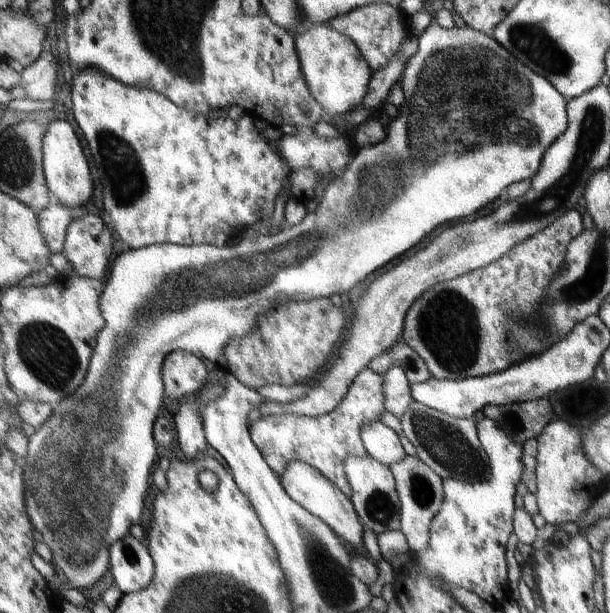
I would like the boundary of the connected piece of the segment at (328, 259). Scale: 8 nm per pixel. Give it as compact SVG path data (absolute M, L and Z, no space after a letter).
M430 23L418 36L418 52L408 59L407 65L401 74L399 87L402 88L406 100L397 108L396 120L392 120L386 140L374 146L355 147L350 162L324 189L324 195L318 208L307 214L304 220L296 226L283 226L278 234L263 235L254 230L252 225L246 228L236 244L217 247L214 245L175 245L170 243L142 247L140 249L124 251L120 254L103 286L99 298L100 312L105 325L97 334L97 343L92 353L88 372L84 382L74 394L63 397L53 412L34 434L29 437L27 455L22 460L24 488L24 502L26 514L32 526L42 534L43 542L50 548L54 559L53 566L60 575L66 576L70 584L74 584L79 591L90 588L106 574L110 566L110 546L117 540L122 540L130 532L132 524L140 523L142 502L148 494L150 482L150 468L152 462L158 460L156 456L156 441L153 437L153 426L157 416L163 413L162 398L164 398L164 383L162 382L162 364L164 358L171 351L185 350L204 356L214 362L219 368L226 365L224 347L234 336L246 336L256 328L258 316L276 308L286 300L310 300L312 298L330 298L332 294L344 294L356 284L362 282L374 271L384 268L388 262L398 258L410 248L416 246L422 238L432 230L448 220L464 218L474 214L486 204L496 200L511 184L532 178L542 164L542 157L546 149L567 129L567 99L546 80L543 76L524 66L514 58L508 50L500 46L494 38L486 36L478 30L464 26L451 29L442 28L438 23Z

